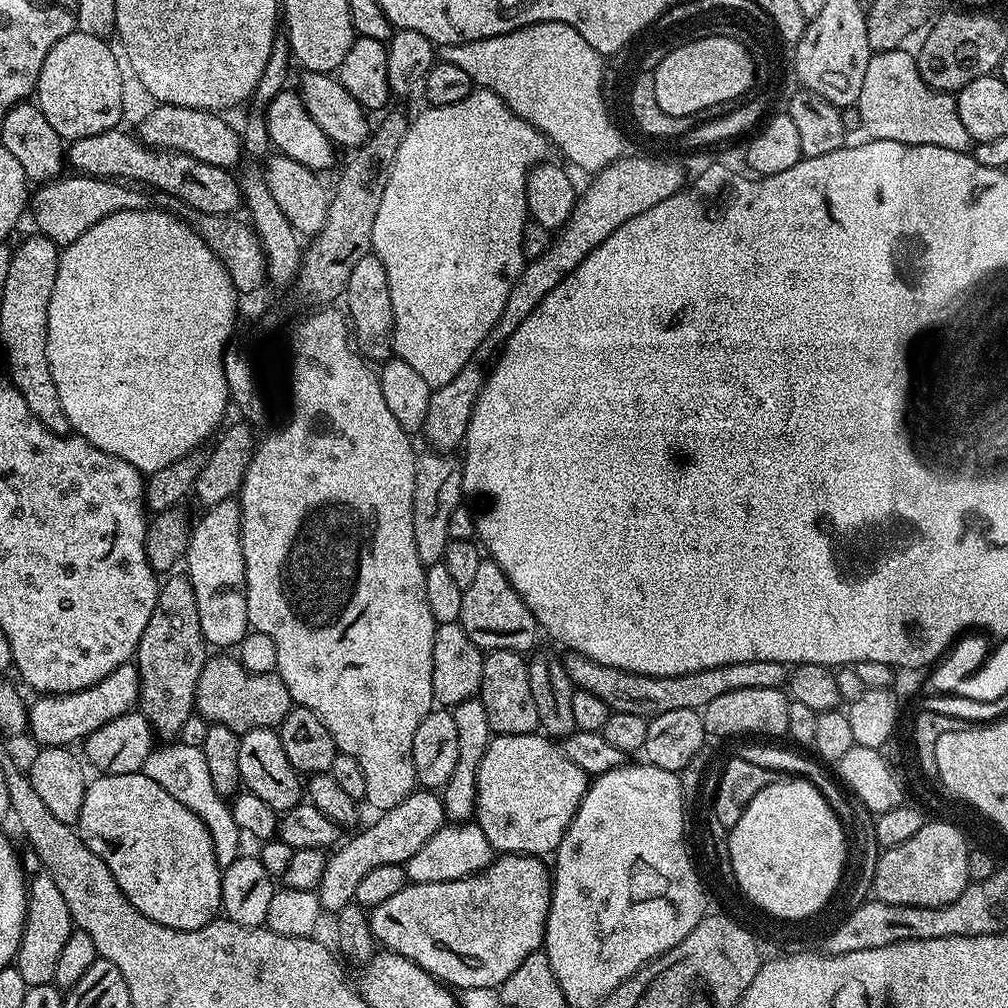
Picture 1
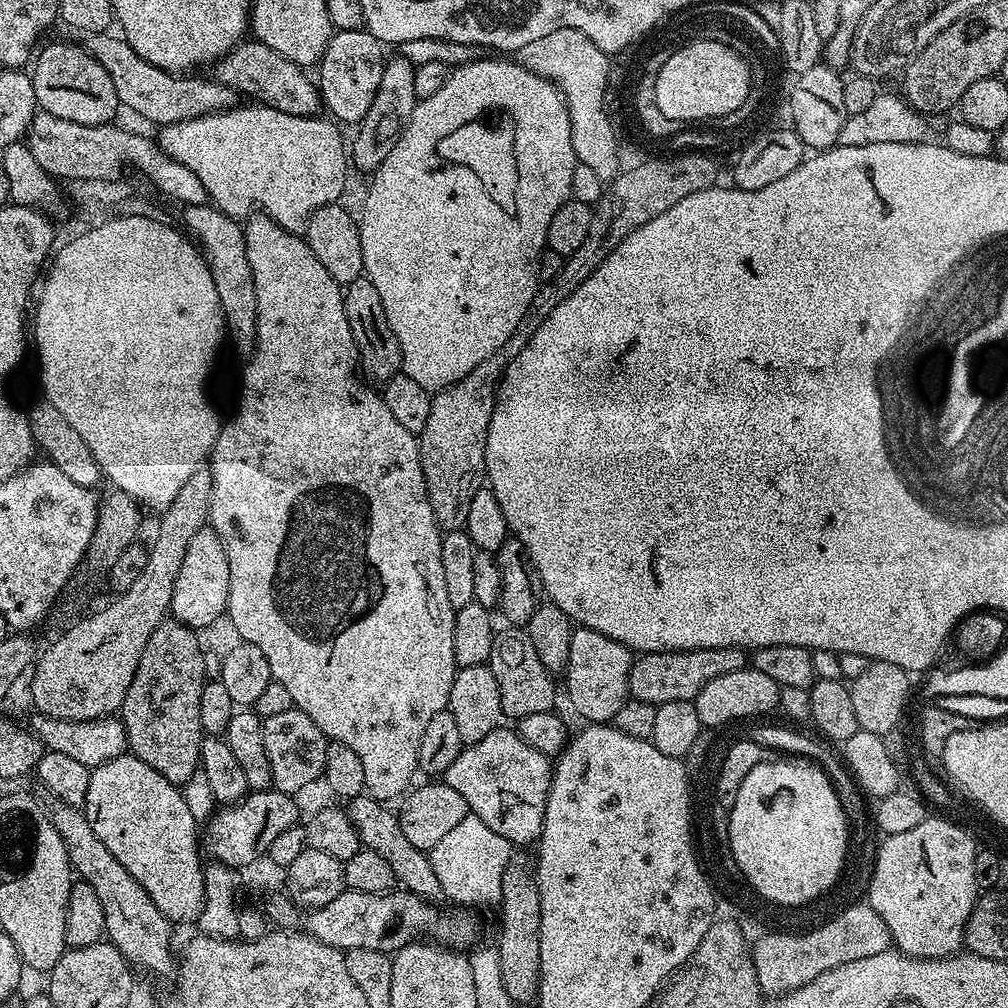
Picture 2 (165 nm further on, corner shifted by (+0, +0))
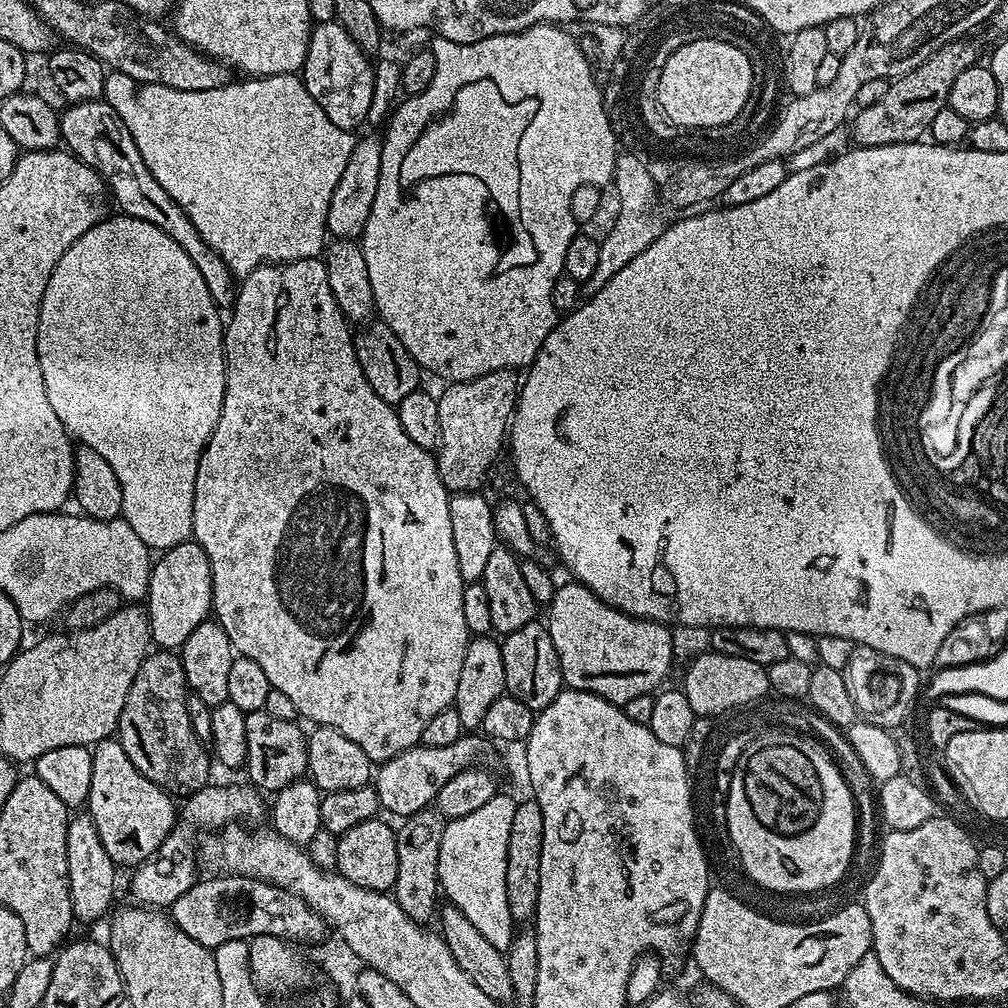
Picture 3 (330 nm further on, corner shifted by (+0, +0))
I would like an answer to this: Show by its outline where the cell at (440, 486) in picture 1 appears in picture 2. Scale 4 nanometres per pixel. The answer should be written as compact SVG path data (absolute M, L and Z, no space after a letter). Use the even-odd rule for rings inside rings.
M515 339L507 340L503 346L490 358L478 362L466 378L454 382L448 388L442 388L432 396L430 406L430 418L426 418L426 426L418 434L420 442L420 461L422 462L422 474L426 478L426 490L430 498L430 506L434 510L436 523L444 532L461 531L466 522L466 513L470 511L470 502L474 494L485 487L486 473L484 463L486 462L486 434L490 430L490 418L494 414L496 405L496 393L500 391L500 382L504 378L504 369L509 362L520 356L520 348Z

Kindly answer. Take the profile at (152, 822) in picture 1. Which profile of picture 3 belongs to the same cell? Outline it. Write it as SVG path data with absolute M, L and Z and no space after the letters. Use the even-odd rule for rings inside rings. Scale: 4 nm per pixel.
M109 738L99 740L98 743L91 745L92 761L94 762L92 776L90 778L90 794L86 805L87 815L92 817L94 826L98 826L98 838L102 838L102 846L106 846L106 854L117 866L132 864L139 866L143 860L149 860L156 855L156 851L162 846L162 842L172 833L172 828L178 819L178 808L174 803L173 797L169 793L163 792L150 778L146 778L126 758L126 750L122 750L119 739Z

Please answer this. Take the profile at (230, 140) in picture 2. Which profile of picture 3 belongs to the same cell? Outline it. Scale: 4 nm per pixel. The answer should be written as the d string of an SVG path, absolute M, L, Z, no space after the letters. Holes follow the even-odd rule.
M112 70L104 78L104 101L112 107L112 111L122 118L126 130L130 130L130 138L134 138L134 146L138 146L138 154L142 154L142 162L158 178L158 183L178 206L194 222L194 230L202 234L206 245L212 247L222 258L236 278L248 276L263 264L282 264L290 260L314 260L325 251L326 233L328 232L328 207L334 194L334 186L338 186L338 178L342 178L342 170L346 170L346 162L350 162L350 154L354 150L357 137L352 132L342 130L326 118L326 110L310 98L310 90L306 90L303 79L299 75L287 72L273 76L240 78L240 81L229 82L214 90L174 90L161 84L137 84L130 74Z

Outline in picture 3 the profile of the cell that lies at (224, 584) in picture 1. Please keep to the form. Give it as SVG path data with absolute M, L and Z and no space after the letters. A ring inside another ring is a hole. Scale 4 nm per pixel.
M183 540L178 546L165 548L155 557L150 586L146 597L148 625L152 631L152 644L160 650L178 650L190 638L190 633L204 620L209 619L212 612L212 575L210 574L210 558L206 558L206 550L195 540Z

